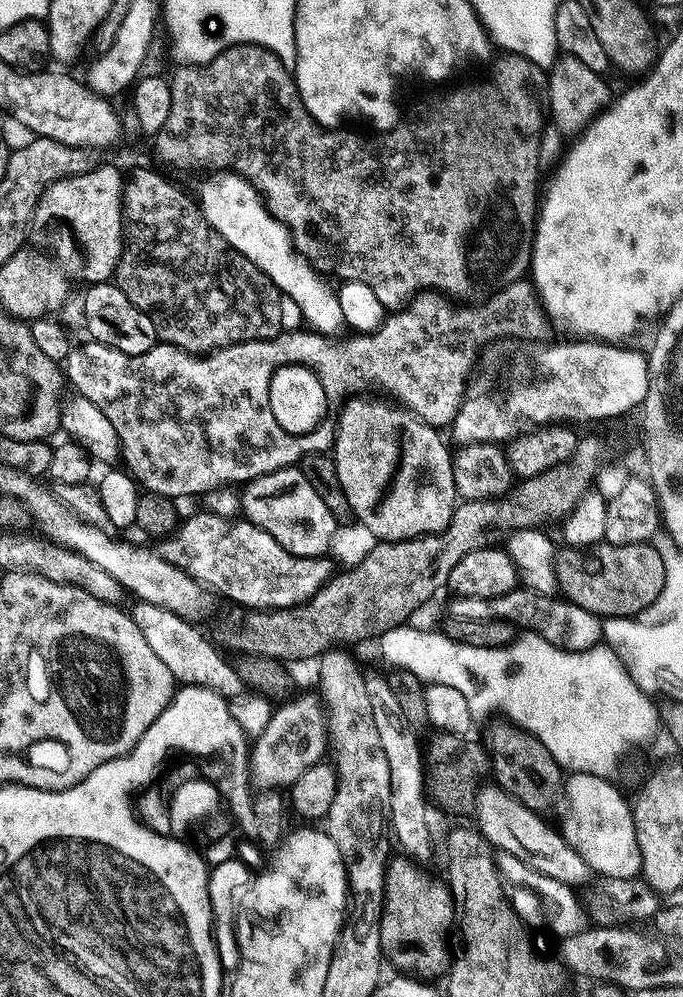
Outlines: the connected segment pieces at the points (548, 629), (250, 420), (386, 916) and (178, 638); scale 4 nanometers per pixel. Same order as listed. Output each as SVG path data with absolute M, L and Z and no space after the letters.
M518 586L513 592L498 598L466 598L456 596L448 608L448 616L454 620L509 620L517 629L535 634L550 642L556 648L567 652L581 652L595 648L601 643L604 634L604 620L582 606L571 604L565 598L543 596L530 588Z
M311 330L281 331L272 340L237 344L234 354L221 350L204 355L183 352L163 342L137 356L122 354L105 344L87 343L81 348L80 345L73 347L66 361L67 379L79 395L94 402L94 406L110 418L123 455L141 456L148 463L130 468L132 479L141 489L173 498L196 496L199 492L200 496L221 486L244 486L262 474L299 465L304 457L327 453L333 447L328 440L316 440L313 434L298 436L294 430L282 426L276 413L278 400L274 393L279 387L282 370L289 366L308 367L312 364L312 352L340 352L344 345L339 339Z
M416 862L408 864L389 863L387 875L391 883L400 884L400 892L404 897L391 897L390 902L385 903L382 924L378 939L380 947L384 949L384 954L389 965L393 964L396 970L401 973L411 973L416 978L432 978L428 976L443 977L450 968L450 952L448 956L448 931L453 931L454 921L457 919L458 912L454 907L454 896L448 893L448 888L444 884L439 884L436 880L431 880L423 872L421 865Z
M134 604L133 608L130 608L132 621L138 626L138 630L142 630L142 638L150 642L150 650L154 650L158 658L162 658L166 670L170 670L177 682L181 685L197 684L203 688L212 688L225 698L239 697L245 691L246 685L236 673L235 667L224 661L225 653L219 647L216 649L196 629L199 627L193 621L183 620L178 614L165 608L155 608L153 604Z

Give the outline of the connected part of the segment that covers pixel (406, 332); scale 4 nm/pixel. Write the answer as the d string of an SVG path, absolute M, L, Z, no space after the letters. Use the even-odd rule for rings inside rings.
M517 279L504 291L487 297L476 306L481 308L464 306L460 307L464 309L460 309L455 306L460 307L447 295L435 290L421 291L403 310L393 311L376 331L371 334L356 334L356 344L352 344L352 348L356 348L356 360L360 360L360 368L364 368L368 376L380 376L380 380L384 380L384 390L408 392L408 403L403 407L437 430L447 429L458 414L474 372L472 367L476 364L476 355L487 340L504 340L507 336L517 336L516 340L520 342L544 342L549 339L548 315L543 310L535 288L527 279Z

